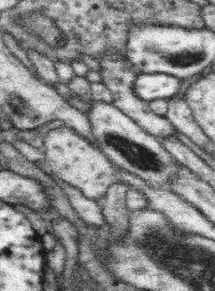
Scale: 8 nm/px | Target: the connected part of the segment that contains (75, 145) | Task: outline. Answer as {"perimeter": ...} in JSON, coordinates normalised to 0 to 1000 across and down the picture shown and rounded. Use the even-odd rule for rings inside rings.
{"perimeter":[[[312,430],[242,443],[205,474],[209,550],[279,615],[363,646],[409,684],[470,691],[479,674],[549,622],[549,574],[498,540],[470,509],[353,457]]]}

